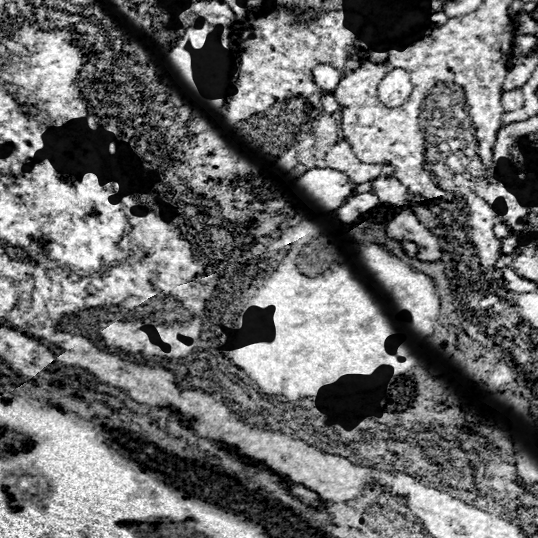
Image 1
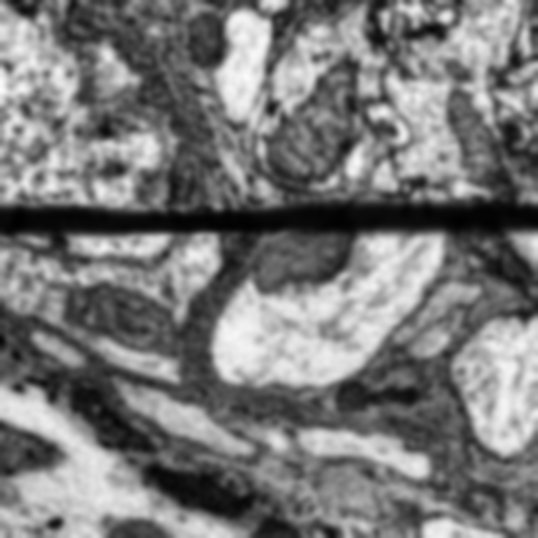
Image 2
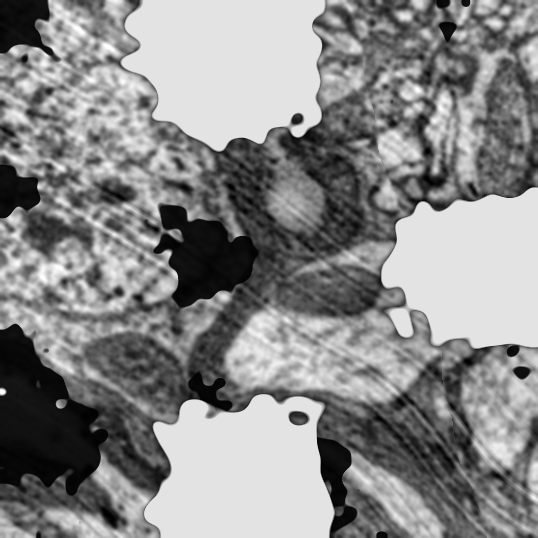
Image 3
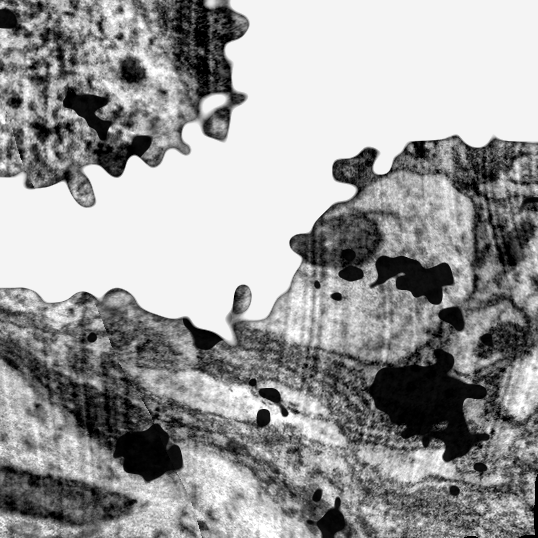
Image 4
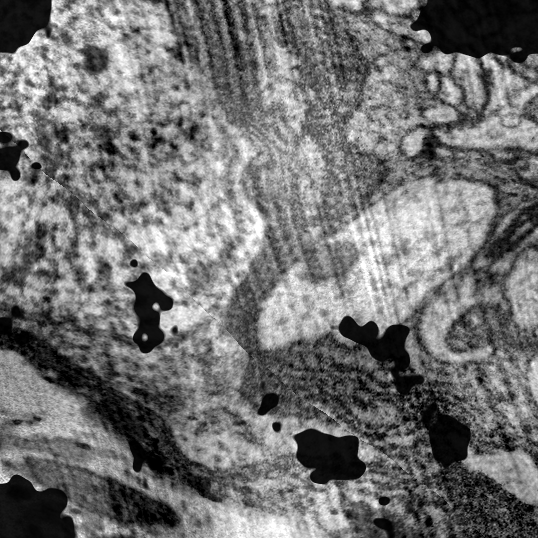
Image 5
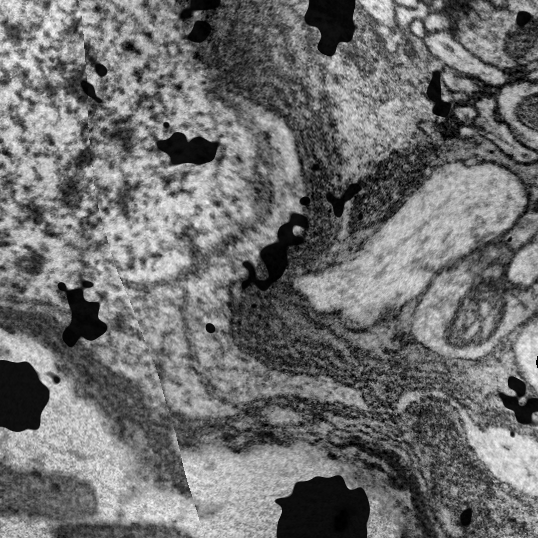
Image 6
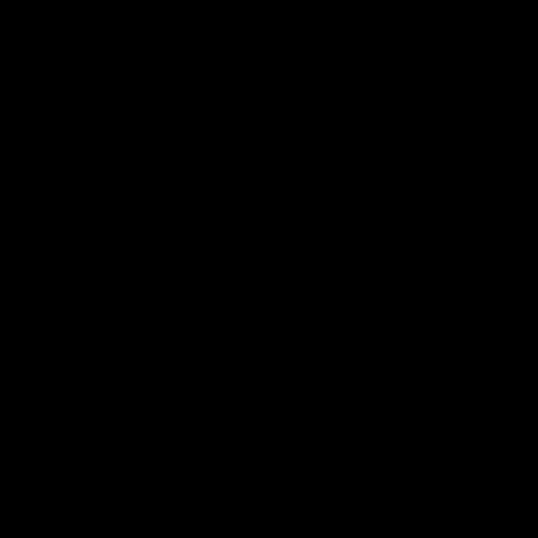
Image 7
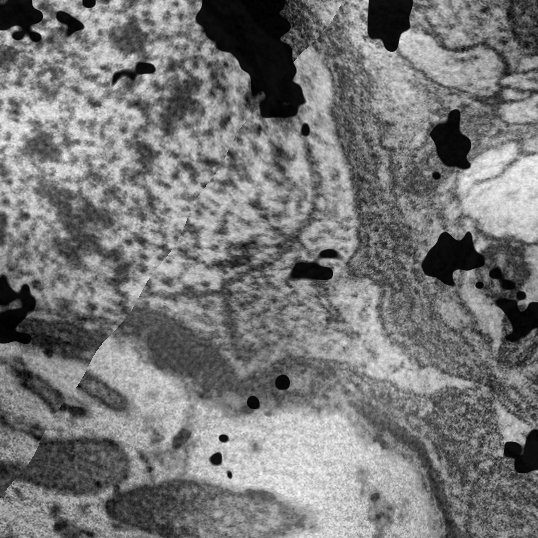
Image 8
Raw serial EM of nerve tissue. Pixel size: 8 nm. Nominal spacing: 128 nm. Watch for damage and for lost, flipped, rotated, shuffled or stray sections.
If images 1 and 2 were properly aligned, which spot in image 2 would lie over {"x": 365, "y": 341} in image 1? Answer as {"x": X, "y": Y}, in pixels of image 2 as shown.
{"x": 305, "y": 356}

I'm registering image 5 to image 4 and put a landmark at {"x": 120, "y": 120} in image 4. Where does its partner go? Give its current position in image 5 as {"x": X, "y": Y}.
{"x": 124, "y": 115}

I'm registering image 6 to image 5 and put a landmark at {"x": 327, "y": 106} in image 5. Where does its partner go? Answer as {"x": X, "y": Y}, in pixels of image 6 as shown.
{"x": 337, "y": 89}

